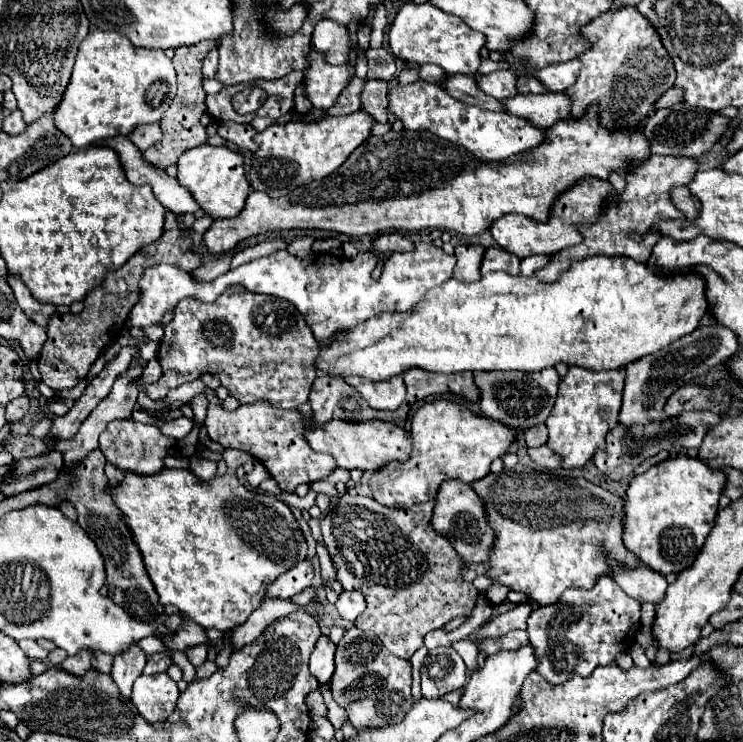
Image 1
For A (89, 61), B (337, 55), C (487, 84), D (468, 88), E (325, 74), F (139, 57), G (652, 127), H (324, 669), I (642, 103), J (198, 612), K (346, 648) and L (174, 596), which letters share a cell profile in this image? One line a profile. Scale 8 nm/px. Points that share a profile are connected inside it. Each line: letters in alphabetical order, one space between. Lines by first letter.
A F
B
C
D
E
G
H
I
J L
K

